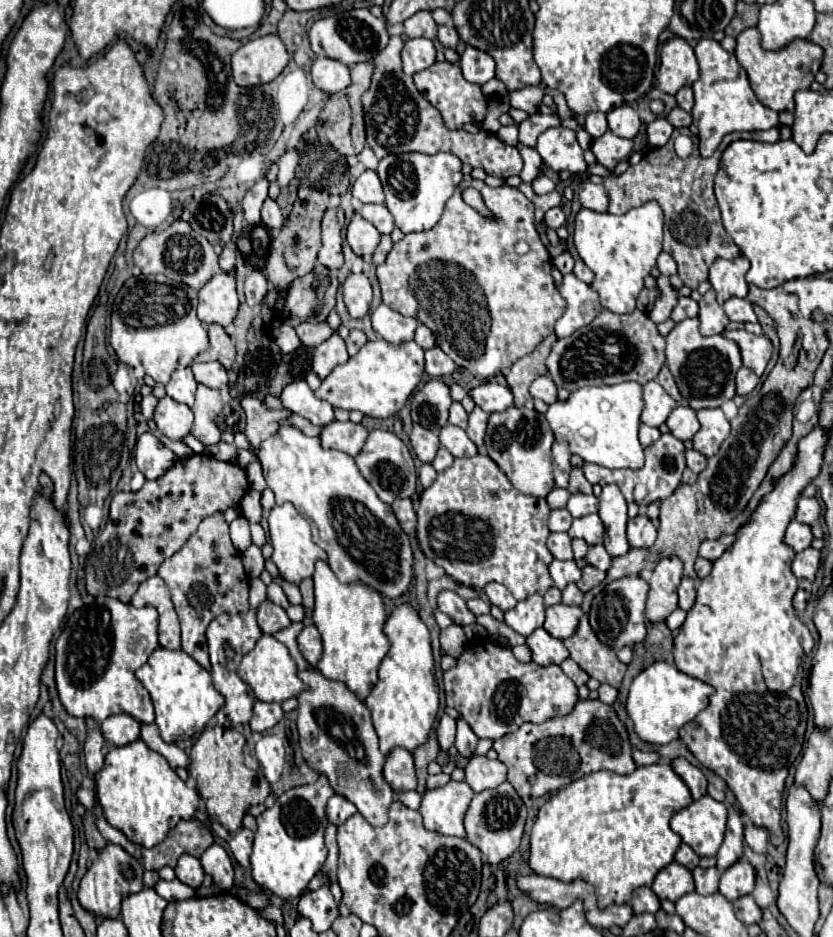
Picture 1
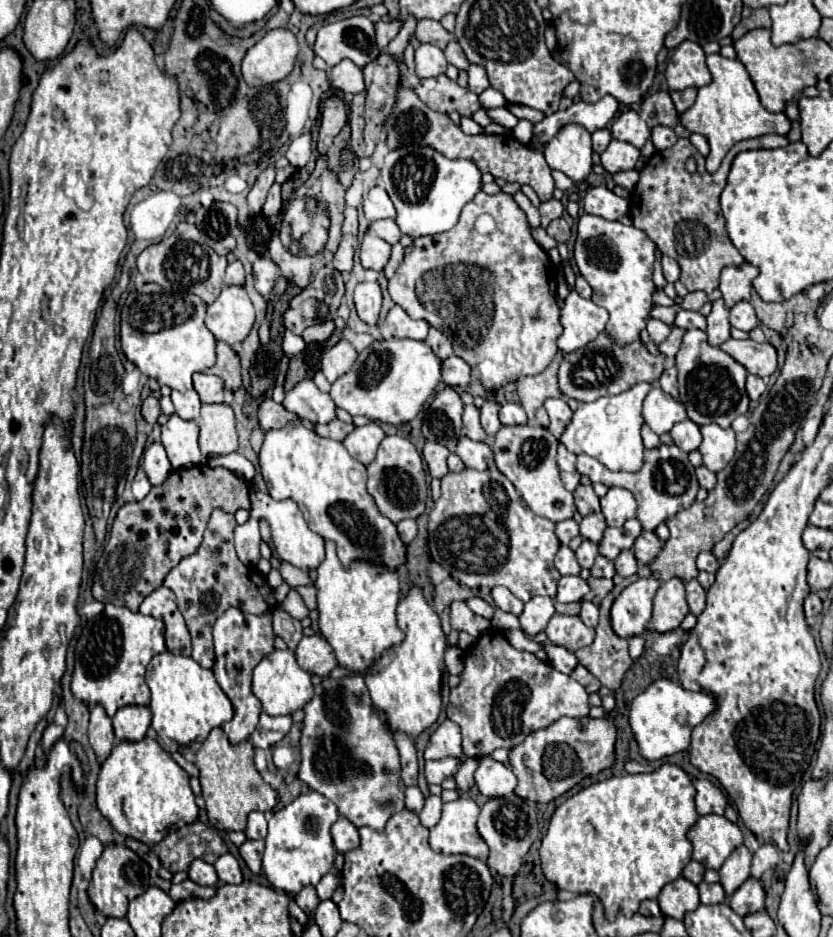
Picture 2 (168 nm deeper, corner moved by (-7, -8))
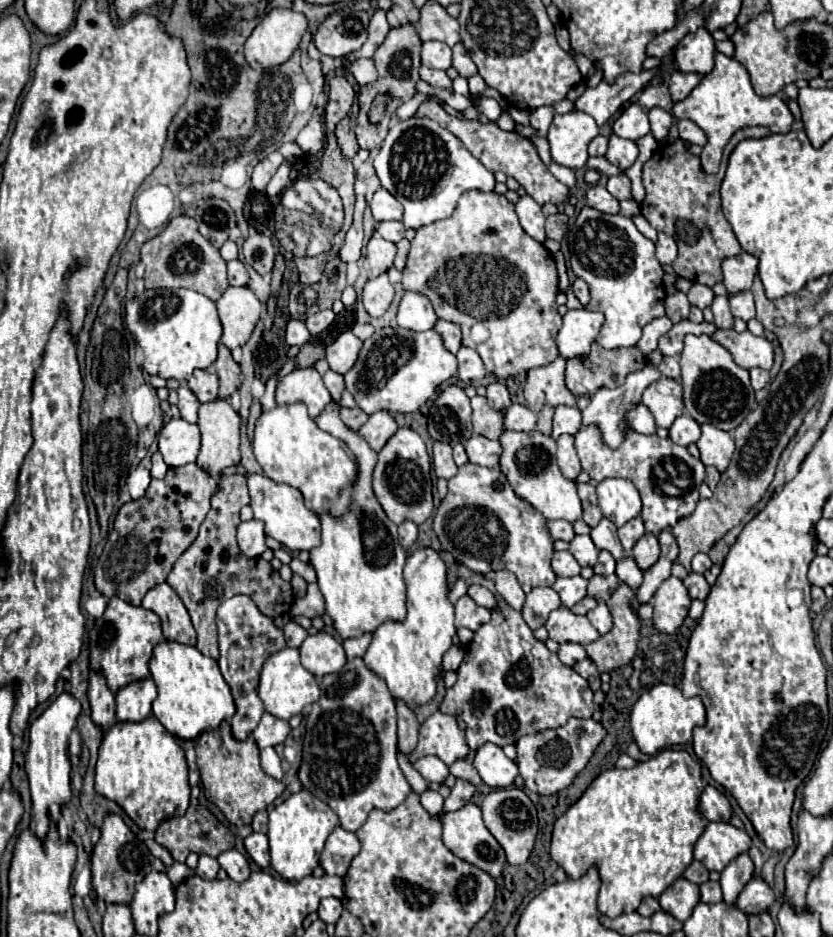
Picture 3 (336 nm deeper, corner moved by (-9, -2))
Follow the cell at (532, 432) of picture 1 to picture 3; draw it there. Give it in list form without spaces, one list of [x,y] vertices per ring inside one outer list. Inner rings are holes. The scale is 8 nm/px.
[[[505,430],[499,438],[501,446],[503,446],[503,452],[501,452],[501,472],[507,476],[509,484],[513,486],[515,494],[523,500],[527,500],[531,506],[535,506],[547,520],[567,520],[567,522],[575,522],[581,518],[581,500],[577,496],[577,488],[575,488],[575,482],[567,480],[559,466],[557,466],[557,460],[555,460],[555,440],[539,430],[533,430],[533,432],[515,432],[515,430]]]

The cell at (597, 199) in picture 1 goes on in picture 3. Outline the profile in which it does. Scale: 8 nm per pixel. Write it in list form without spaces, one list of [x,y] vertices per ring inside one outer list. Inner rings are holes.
[[[591,186],[587,192],[587,206],[605,212],[605,214],[617,214],[619,212],[619,200],[615,196],[609,194],[609,190],[605,186]]]

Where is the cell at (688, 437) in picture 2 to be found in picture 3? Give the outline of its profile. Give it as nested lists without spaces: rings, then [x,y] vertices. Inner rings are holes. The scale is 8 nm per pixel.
[[[689,414],[679,416],[673,422],[673,426],[669,428],[669,438],[675,444],[681,444],[681,446],[689,446],[689,444],[697,442],[699,436],[701,436],[701,428],[699,428],[699,424]]]

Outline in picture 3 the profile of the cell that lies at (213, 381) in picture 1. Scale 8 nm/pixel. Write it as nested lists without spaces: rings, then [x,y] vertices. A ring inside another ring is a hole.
[[[207,370],[193,372],[191,380],[187,382],[191,392],[199,398],[199,402],[213,402],[217,400],[219,392],[219,378],[215,374],[209,374]]]

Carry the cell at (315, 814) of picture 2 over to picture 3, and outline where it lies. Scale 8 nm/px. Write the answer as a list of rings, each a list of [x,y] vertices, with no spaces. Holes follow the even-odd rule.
[[[301,790],[287,798],[283,804],[275,806],[269,812],[269,848],[271,848],[271,868],[285,880],[301,880],[313,874],[315,868],[321,866],[321,854],[327,842],[327,836],[339,824],[337,814],[325,804],[317,800],[309,790]]]

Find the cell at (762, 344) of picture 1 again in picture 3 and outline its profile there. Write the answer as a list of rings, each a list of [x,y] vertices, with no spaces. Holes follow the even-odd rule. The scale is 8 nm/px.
[[[717,330],[711,338],[725,346],[741,368],[749,370],[757,366],[771,370],[773,366],[773,346],[765,336],[755,336],[749,330],[745,330],[743,334],[735,330]]]

